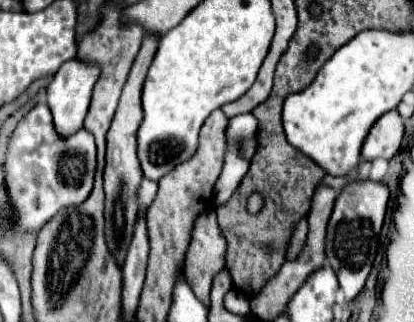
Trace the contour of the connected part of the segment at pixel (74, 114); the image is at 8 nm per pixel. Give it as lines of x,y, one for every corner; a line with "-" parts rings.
72,59
72,61
66,61
58,73
52,77
50,85
48,85
48,107
52,111
52,117
54,117
54,127
56,127
56,133
66,139
70,135
74,135
76,131
82,129
82,123
84,123
84,117
86,117
86,111
88,111
88,105
90,105
90,95
92,95
92,87
98,79
98,67
92,65
92,63
84,63
84,61
78,61
78,59

